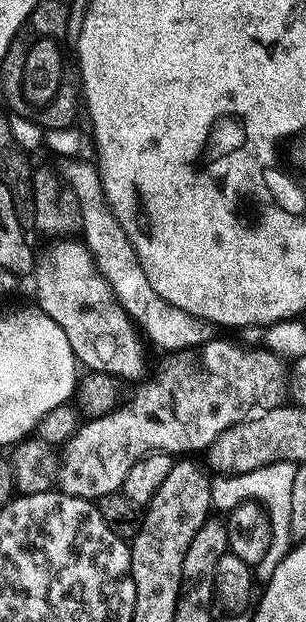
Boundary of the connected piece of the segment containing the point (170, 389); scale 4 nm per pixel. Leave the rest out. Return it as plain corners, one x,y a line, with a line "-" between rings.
211,340
204,343
203,346
193,346
187,350
175,350
167,353
165,357
163,357
166,359
159,364
158,371
154,374
154,379
152,379
151,382
143,381
141,383
143,386
131,396
130,403
128,403
128,398
128,401
125,404
119,405
117,410
108,412
99,418
91,418
83,421
69,440
61,447
60,461
58,463
58,481
56,483
57,489
61,490
63,494
71,494
72,496
80,496
81,498
89,498
91,500
96,500
105,494
117,494
121,491
122,485
124,484
124,476
128,476
128,471
132,469
132,464
136,464
144,456
157,454
159,452
173,454
175,456
190,456
193,455
190,454
193,450
205,452
210,449
211,444
216,440
216,436
220,436
220,432
224,432
228,427
234,426
237,422
243,422
245,418
251,417
255,412
271,410
272,408
283,405
283,403
287,401
288,366
283,359
273,354
270,350
251,348
245,344
239,344
237,341
235,341
236,343
218,341
219,340

